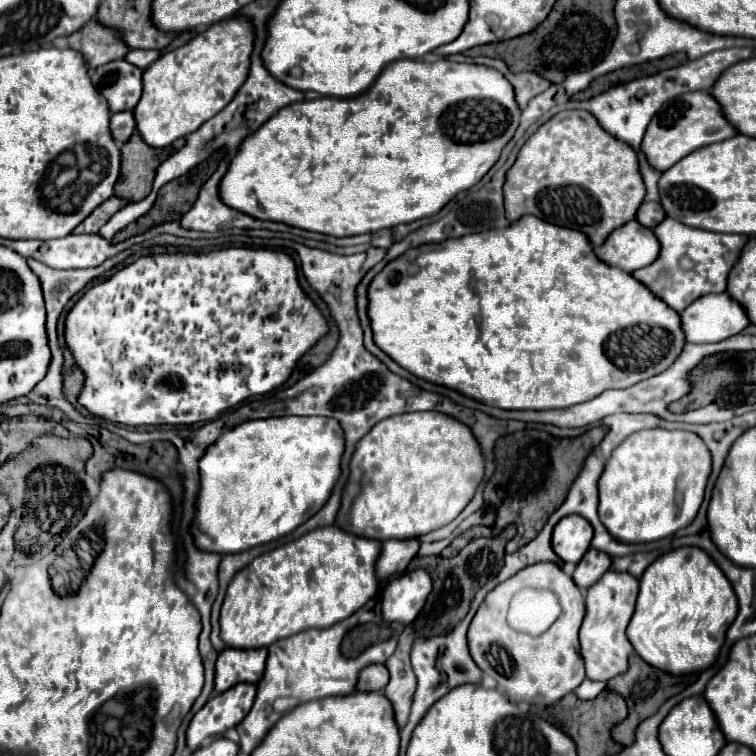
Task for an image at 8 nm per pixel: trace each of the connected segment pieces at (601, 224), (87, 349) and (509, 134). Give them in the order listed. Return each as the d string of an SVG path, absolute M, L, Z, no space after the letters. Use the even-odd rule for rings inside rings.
M561 111L529 137L521 147L515 165L509 169L505 183L505 217L517 221L521 215L537 215L553 225L585 233L593 247L599 247L611 231L635 219L645 193L647 189L639 171L639 159L631 145L609 135L589 111Z
M229 247L209 253L159 253L145 255L133 261L131 265L115 271L103 283L93 285L67 313L65 319L65 347L71 351L75 365L83 371L85 381L83 389L77 395L79 405L83 405L91 415L121 423L127 427L141 425L193 425L217 419L223 411L239 405L241 401L253 395L265 395L273 389L279 389L293 373L297 361L329 331L329 323L317 305L305 295L297 281L295 261L273 249L247 249L247 247Z
M428 53L418 59L401 59L389 63L381 75L375 79L375 83L369 87L369 91L357 95L355 99L337 99L337 97L321 97L313 101L301 101L291 107L283 107L283 111L275 113L271 121L263 123L259 131L247 137L243 141L241 149L233 157L227 175L221 183L221 199L235 207L237 211L245 211L251 217L257 219L269 219L269 221L281 221L293 227L301 227L307 231L317 231L333 237L349 237L349 235L361 235L361 233L373 233L379 229L395 227L399 223L411 223L421 217L429 217L439 213L457 193L467 191L469 187L477 185L483 175L497 163L503 147L513 139L517 127L519 127L519 107L515 101L513 85L505 79L505 75L493 67L487 65L473 65L473 63L456 63L446 57L434 58L435 53Z

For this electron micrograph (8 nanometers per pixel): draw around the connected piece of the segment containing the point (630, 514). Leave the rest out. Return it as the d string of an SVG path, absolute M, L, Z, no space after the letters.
M647 429L629 435L609 457L605 471L599 479L599 517L607 531L623 543L647 543L669 537L687 527L705 495L705 485L711 475L711 453L699 435L691 431Z

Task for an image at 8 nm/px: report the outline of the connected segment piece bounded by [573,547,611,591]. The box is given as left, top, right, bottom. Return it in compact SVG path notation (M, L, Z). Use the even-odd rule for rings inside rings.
M593 547L583 555L583 559L577 563L575 571L573 571L573 579L579 585L581 591L589 589L595 581L599 581L599 577L609 571L611 567L611 557L603 551L595 551Z

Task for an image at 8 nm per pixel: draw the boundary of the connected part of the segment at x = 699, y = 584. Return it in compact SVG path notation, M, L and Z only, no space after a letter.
M679 547L661 555L645 569L641 577L637 609L627 627L627 635L635 647L635 653L639 653L649 665L671 675L685 675L713 665L725 643L727 627L731 627L735 621L737 611L739 603L735 599L735 591L731 583L727 583L723 571L719 571L717 563L699 547Z

